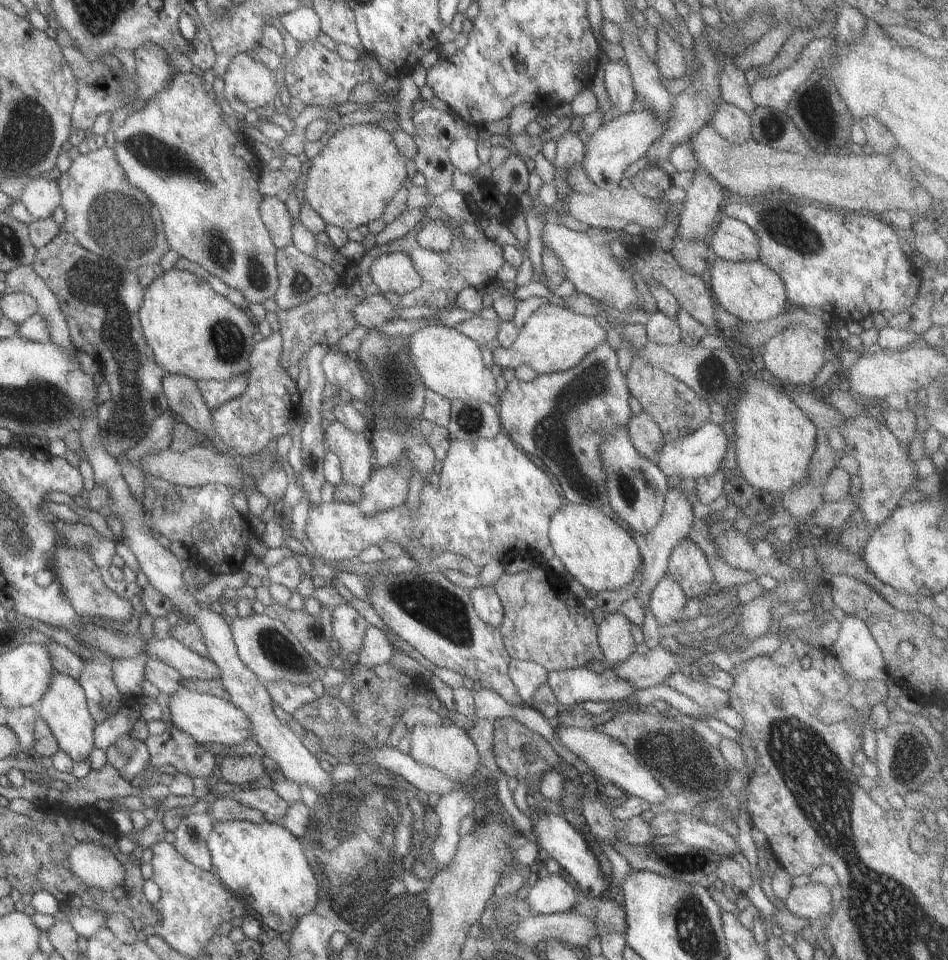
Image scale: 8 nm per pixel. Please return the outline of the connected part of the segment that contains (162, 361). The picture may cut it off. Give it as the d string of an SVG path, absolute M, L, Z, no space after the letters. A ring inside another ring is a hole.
M170 269L163 271L151 281L143 289L138 321L154 361L165 373L180 374L197 382L203 379L226 381L226 378L246 374L248 371L248 356L254 343L252 336L257 331L253 319L241 311L240 307L213 292L202 278L190 272Z

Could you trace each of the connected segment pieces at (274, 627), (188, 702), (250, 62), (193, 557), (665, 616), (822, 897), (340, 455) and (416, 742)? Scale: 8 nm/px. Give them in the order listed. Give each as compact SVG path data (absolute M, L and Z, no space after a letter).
M252 612L249 616L233 617L228 619L230 635L238 656L238 659L262 682L265 686L271 681L289 681L293 684L307 685L316 678L320 679L324 669L320 667L303 650L301 643L285 628L285 625L277 619L269 618L264 612L257 614Z
M179 687L173 694L160 697L169 710L170 722L173 727L188 734L196 743L209 744L240 744L247 737L251 737L248 716L231 701L215 697L207 693L198 693Z
M245 51L229 59L221 77L223 98L238 115L276 102L279 86L276 86L271 71Z
M148 473L142 474L141 480L144 482L143 509L149 514L148 522L154 530L170 542L182 542L192 564L202 566L214 576L241 571L243 560L249 554L248 542L252 531L245 517L233 508L232 491L228 486L221 483L207 483L200 487L181 487Z
M664 575L654 584L647 608L659 626L667 625L678 620L686 599L679 585Z
M809 882L803 886L792 886L781 902L791 914L808 921L821 919L824 922L823 918L827 919L833 914L829 889L821 883Z
M335 420L324 424L323 434L327 450L338 458L342 482L361 486L375 468L368 434L347 430Z
M442 723L431 726L415 725L406 736L410 742L408 755L415 762L438 770L459 783L471 779L481 766L481 759L475 745L466 735L466 731L461 730L455 723L451 726L443 726Z

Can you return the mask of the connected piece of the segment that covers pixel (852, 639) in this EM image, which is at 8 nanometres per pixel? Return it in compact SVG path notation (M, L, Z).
M845 615L839 623L837 631L837 638L832 642L828 650L839 661L841 668L857 682L865 682L866 680L885 681L888 675L882 652L865 623L853 615Z

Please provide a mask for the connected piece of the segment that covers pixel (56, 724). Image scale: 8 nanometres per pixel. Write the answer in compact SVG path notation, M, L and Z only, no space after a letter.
M52 672L48 689L40 696L38 716L41 717L53 738L57 741L58 750L67 753L74 761L84 761L88 758L93 746L93 728L95 722L89 714L87 701L79 683L71 677Z

